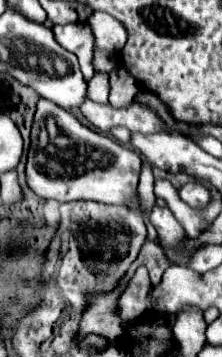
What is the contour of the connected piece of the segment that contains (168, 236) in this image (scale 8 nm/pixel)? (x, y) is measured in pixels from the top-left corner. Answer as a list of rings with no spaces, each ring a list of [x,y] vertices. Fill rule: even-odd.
[[[154,205],[150,211],[150,223],[156,227],[160,241],[162,241],[162,247],[168,253],[168,257],[177,263],[180,256],[175,254],[173,249],[178,247],[178,241],[184,237],[182,225],[174,219],[174,215],[168,207],[158,207],[158,205]]]

